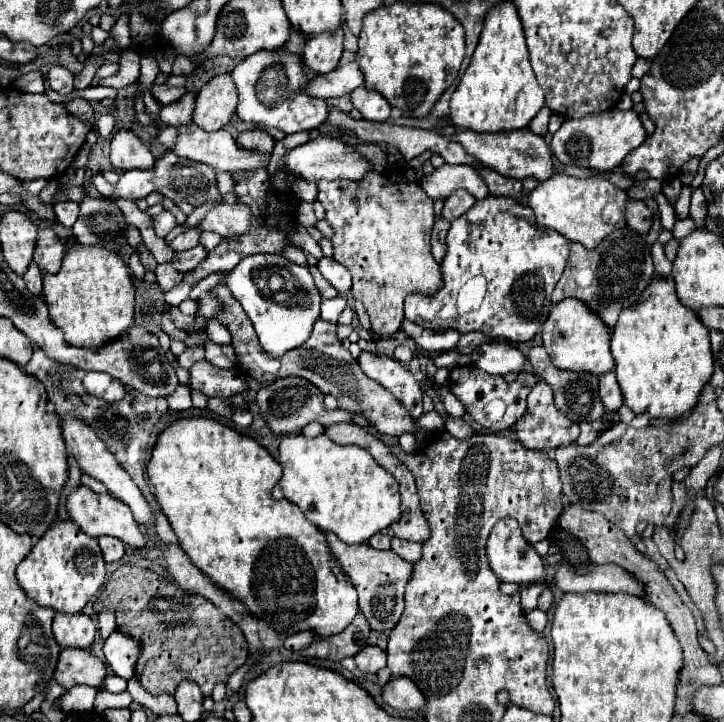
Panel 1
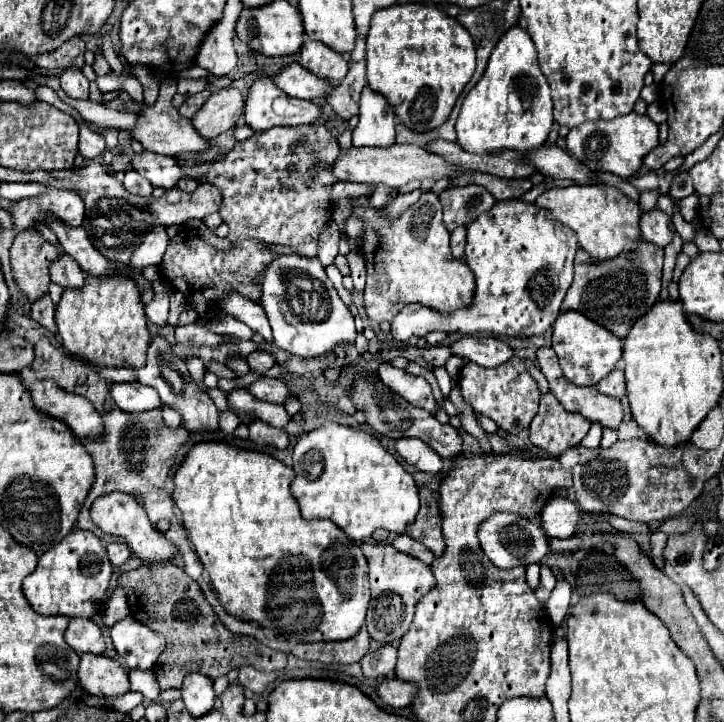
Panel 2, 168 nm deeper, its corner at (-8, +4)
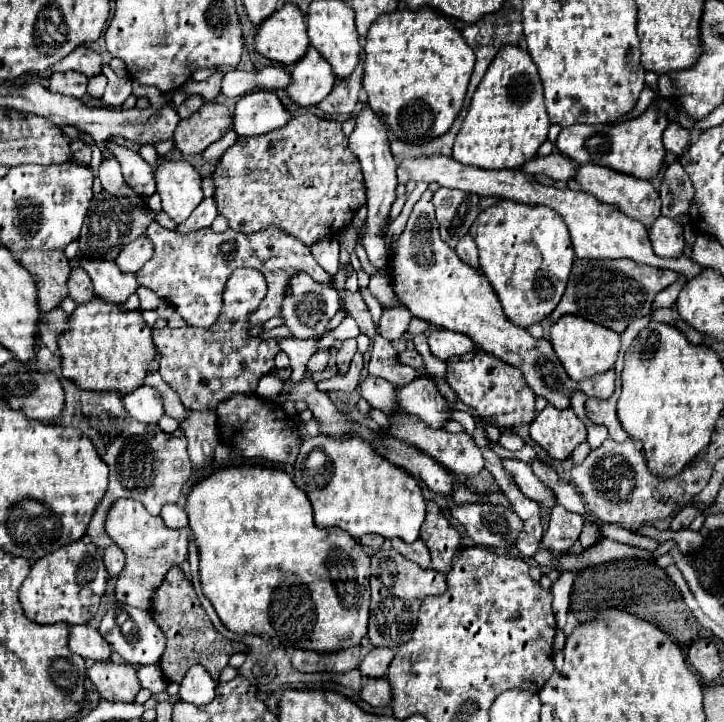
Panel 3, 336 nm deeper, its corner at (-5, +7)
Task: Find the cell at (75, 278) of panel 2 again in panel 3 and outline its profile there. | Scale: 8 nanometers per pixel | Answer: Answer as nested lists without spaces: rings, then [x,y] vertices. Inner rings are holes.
[[[73,267],[71,269],[69,281],[67,281],[67,289],[69,289],[69,297],[75,303],[85,303],[85,301],[89,301],[89,299],[95,297],[93,283],[91,283],[89,275],[81,267]]]

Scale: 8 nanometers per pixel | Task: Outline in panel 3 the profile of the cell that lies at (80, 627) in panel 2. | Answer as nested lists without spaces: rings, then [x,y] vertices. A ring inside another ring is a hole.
[[[91,625],[69,627],[69,649],[87,661],[107,661],[111,655],[109,643]]]

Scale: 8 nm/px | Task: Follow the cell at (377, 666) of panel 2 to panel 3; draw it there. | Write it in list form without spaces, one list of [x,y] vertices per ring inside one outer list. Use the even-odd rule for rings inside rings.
[[[375,647],[367,653],[367,657],[361,661],[359,671],[365,677],[383,677],[387,673],[387,667],[393,659],[393,649],[389,647]]]

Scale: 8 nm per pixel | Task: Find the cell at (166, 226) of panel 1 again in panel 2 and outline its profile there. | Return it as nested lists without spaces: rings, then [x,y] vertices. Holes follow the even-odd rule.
[[[154,228],[146,238],[144,242],[136,248],[136,252],[132,254],[130,258],[130,264],[136,268],[144,268],[144,266],[158,266],[164,252],[166,252],[166,246],[168,246],[168,234],[166,234],[166,228]]]

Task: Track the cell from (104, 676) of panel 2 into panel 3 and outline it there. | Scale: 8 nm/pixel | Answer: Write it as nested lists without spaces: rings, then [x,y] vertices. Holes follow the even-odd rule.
[[[95,661],[87,669],[87,677],[93,681],[99,695],[107,701],[131,703],[141,689],[135,667],[127,663],[119,665],[113,661]]]

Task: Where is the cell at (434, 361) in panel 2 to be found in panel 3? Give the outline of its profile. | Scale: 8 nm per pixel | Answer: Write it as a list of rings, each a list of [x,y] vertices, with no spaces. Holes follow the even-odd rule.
[[[405,349],[405,351],[401,351],[397,357],[399,357],[401,363],[405,363],[405,365],[413,365],[415,369],[421,369],[421,367],[425,365],[425,363],[423,363],[423,357],[419,355],[417,349]]]

